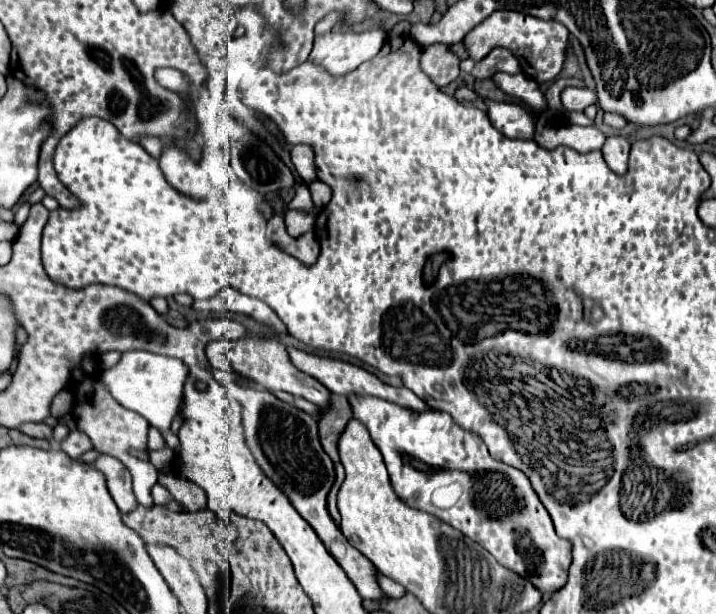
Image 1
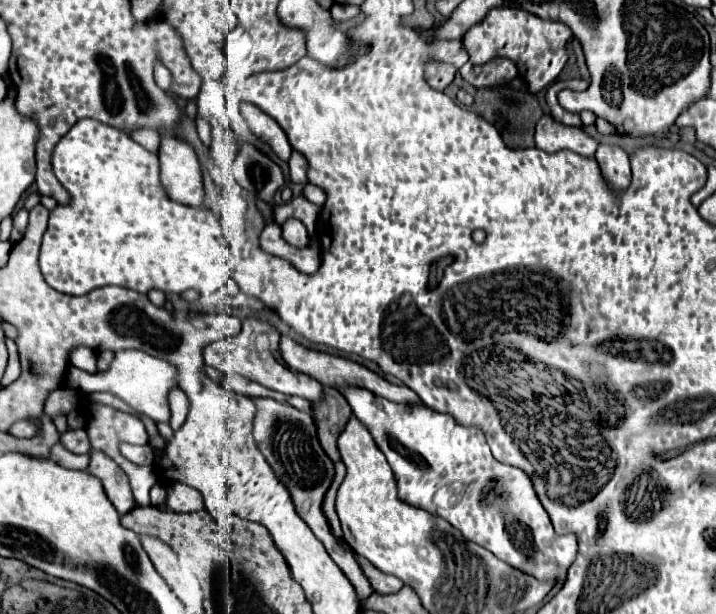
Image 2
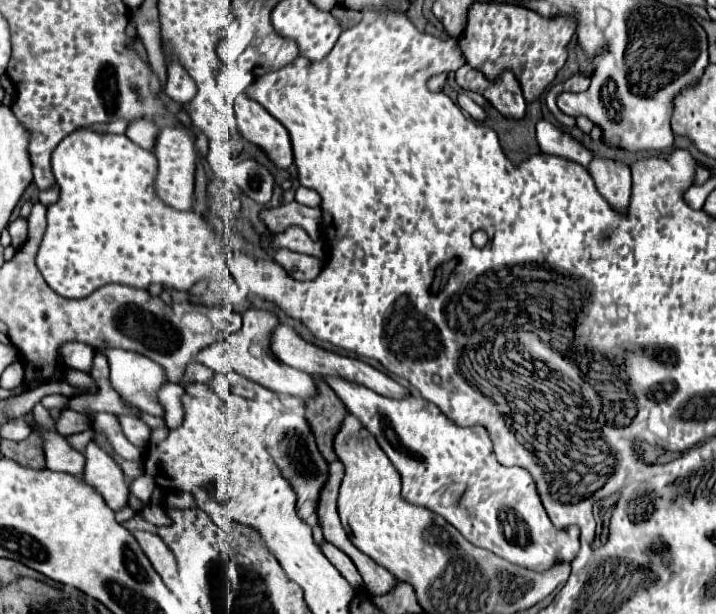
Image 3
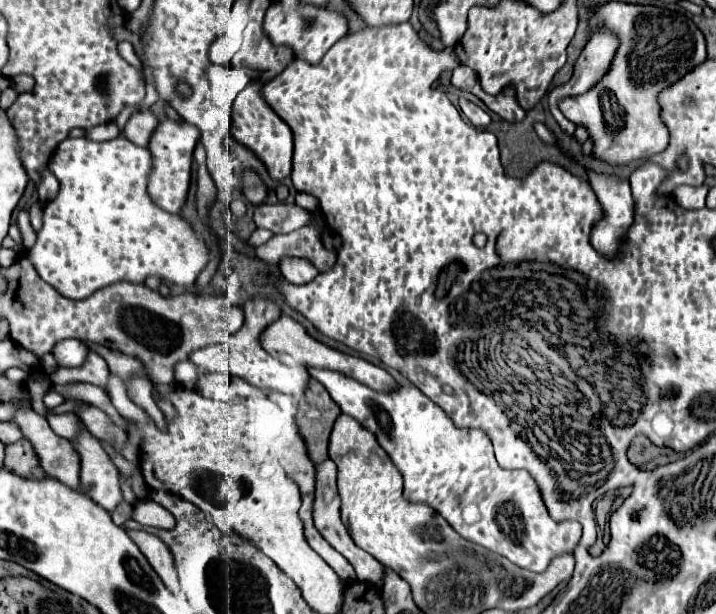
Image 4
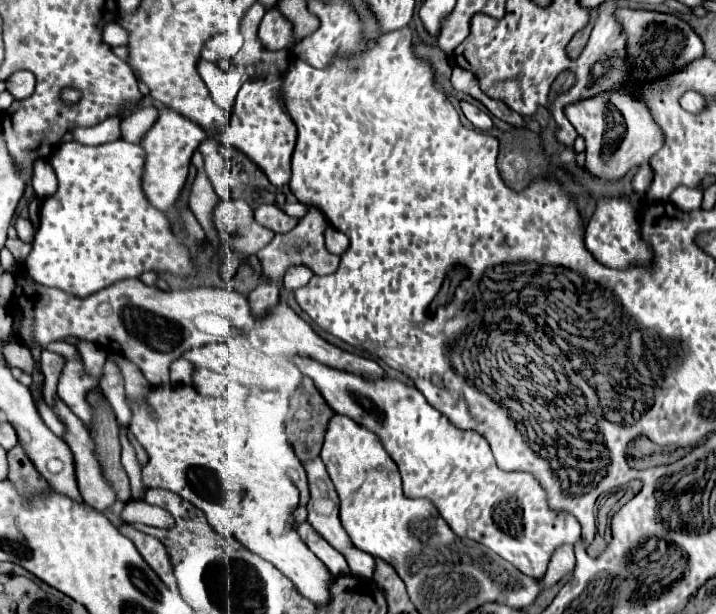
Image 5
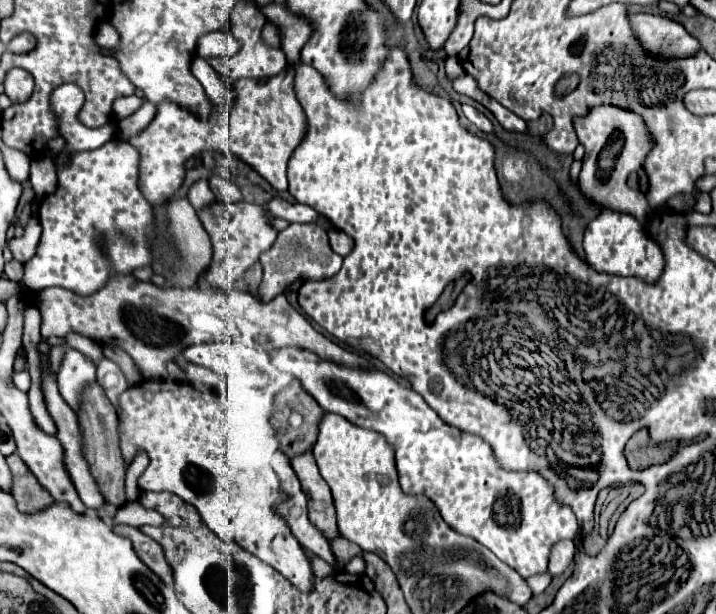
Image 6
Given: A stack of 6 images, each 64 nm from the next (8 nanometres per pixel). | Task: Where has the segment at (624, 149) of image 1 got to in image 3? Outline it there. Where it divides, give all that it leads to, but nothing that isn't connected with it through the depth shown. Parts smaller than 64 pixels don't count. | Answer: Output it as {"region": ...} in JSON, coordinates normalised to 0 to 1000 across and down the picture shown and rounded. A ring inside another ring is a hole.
{"region":[[[830,257],[821,267],[821,280],[827,280],[832,309],[849,326],[849,332],[855,332],[860,345],[872,345],[880,326],[880,274],[858,261]]]}

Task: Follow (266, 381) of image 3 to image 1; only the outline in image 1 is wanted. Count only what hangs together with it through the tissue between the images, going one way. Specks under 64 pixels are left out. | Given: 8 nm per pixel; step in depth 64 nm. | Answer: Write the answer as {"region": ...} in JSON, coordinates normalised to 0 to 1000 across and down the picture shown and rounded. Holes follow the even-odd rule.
{"region":[[[346,537],[344,547],[335,550],[335,554],[302,554],[302,557],[293,557],[288,564],[288,583],[291,583],[296,599],[341,612],[341,616],[358,622],[360,629],[369,629],[369,635],[374,635],[374,638],[397,635],[402,642],[427,648],[430,655],[441,658],[450,668],[458,661],[458,651],[461,651],[458,632],[450,629],[436,612],[430,612],[425,606],[416,606],[416,599],[411,599],[405,583],[402,583],[399,564],[394,564],[383,547],[374,547],[374,550],[366,554],[363,544],[355,544],[355,541]]]}

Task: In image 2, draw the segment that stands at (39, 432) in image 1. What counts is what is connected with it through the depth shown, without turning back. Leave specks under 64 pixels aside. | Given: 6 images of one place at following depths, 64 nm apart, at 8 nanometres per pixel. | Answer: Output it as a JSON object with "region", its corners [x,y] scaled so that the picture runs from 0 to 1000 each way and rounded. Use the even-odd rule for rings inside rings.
{"region":[[[28,684],[28,687],[17,691],[17,697],[11,697],[11,707],[25,710],[25,713],[45,713],[50,704],[53,704],[53,697],[42,684]]]}

